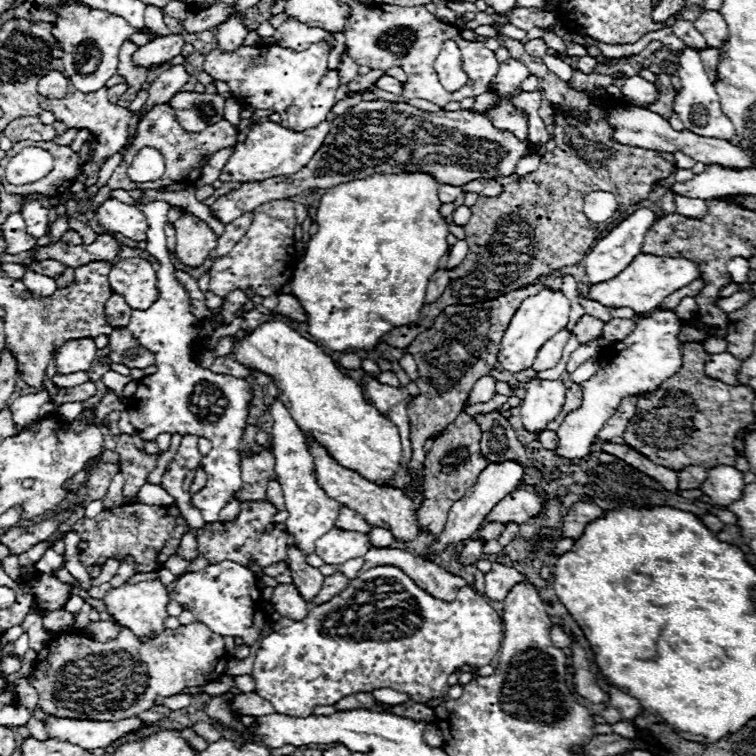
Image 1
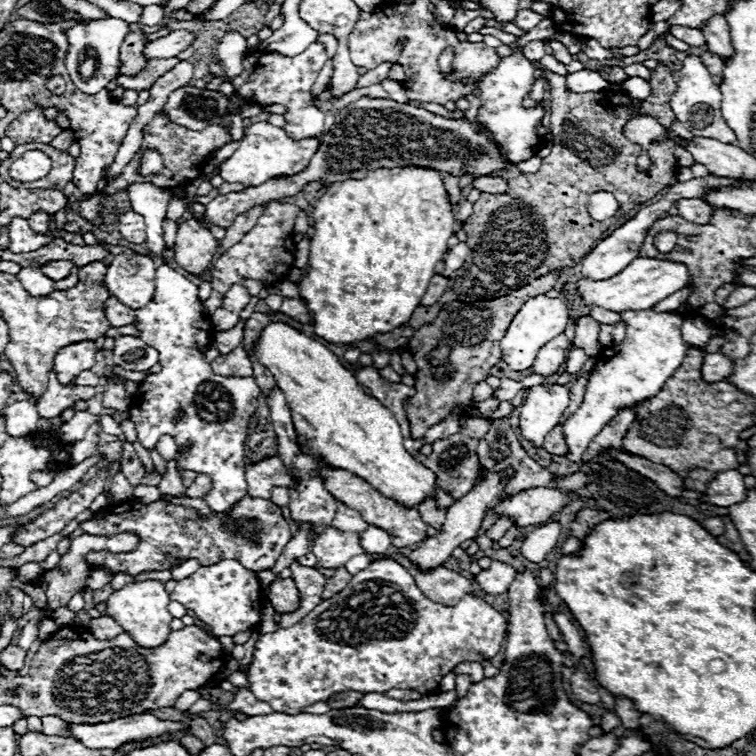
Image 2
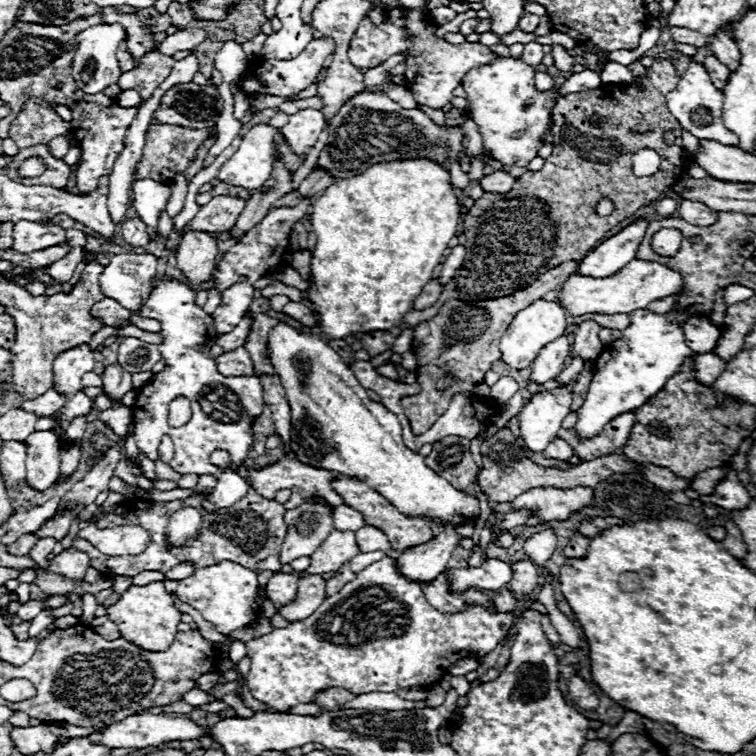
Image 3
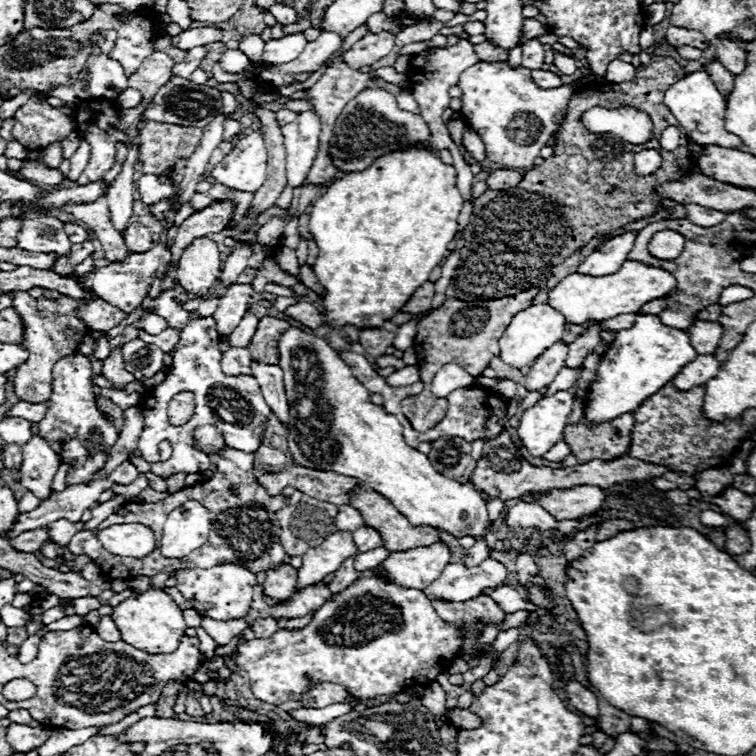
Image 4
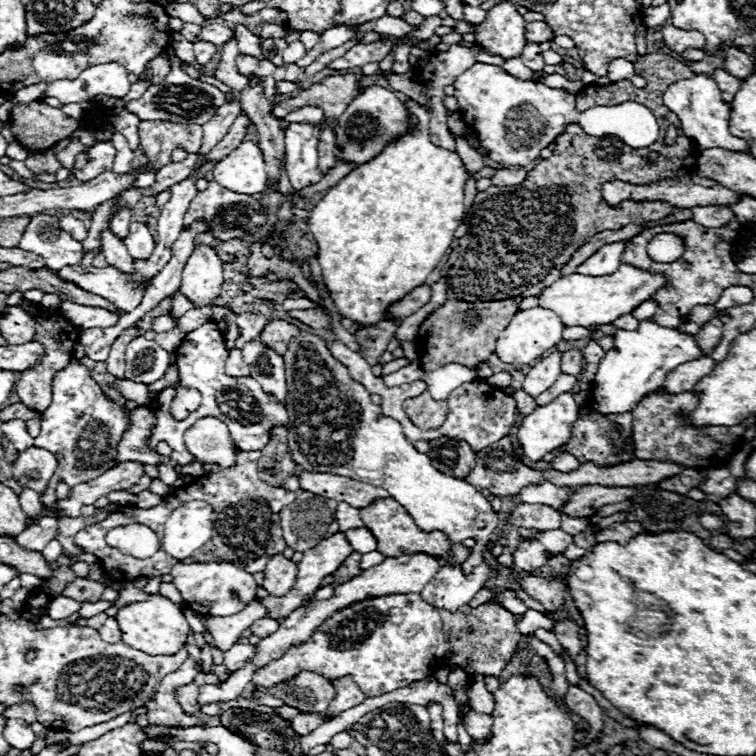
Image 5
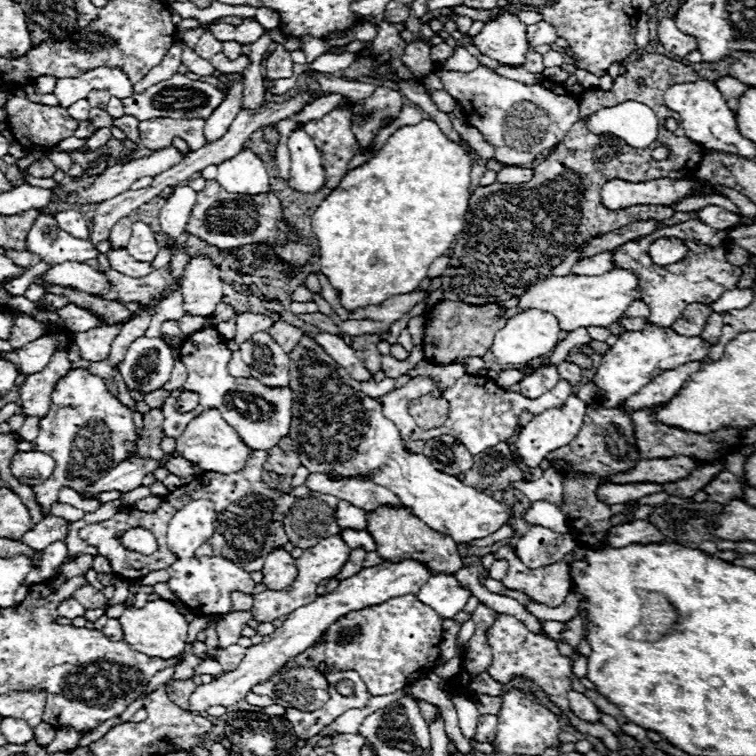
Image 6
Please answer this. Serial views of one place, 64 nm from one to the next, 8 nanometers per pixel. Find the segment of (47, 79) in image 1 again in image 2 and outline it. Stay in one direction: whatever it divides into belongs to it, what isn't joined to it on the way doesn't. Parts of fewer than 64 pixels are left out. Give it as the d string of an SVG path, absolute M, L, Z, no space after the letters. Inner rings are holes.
M50 76L50 78L46 80L46 90L50 90L50 92L56 94L56 96L60 96L60 94L64 94L64 90L66 90L66 80L64 80L62 76Z

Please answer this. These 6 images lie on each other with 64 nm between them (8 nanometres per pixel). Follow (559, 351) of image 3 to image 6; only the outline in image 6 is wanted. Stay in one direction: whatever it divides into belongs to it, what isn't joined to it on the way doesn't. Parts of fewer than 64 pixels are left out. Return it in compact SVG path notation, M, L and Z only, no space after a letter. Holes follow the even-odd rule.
M554 364L548 366L536 366L532 374L526 374L524 380L520 380L520 390L526 398L538 398L550 388L554 388L558 382L558 368Z

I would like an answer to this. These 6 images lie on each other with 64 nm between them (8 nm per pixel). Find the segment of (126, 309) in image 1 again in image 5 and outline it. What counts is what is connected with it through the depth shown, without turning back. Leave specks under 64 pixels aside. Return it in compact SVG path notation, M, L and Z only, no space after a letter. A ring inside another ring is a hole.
M62 302L62 312L70 316L72 324L78 324L78 328L110 328L120 320L120 314L110 312L106 308L96 306L82 306L74 302ZM158 316L158 318L154 318L152 324L150 324L150 328L152 328L156 334L166 332L166 330L170 330L170 328L174 328L174 326L176 326L176 324L174 324L168 316Z

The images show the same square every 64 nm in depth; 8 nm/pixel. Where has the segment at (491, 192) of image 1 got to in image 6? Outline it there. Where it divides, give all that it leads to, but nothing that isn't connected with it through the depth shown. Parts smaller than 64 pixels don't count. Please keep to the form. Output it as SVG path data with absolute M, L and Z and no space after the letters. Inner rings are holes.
M506 166L498 172L496 182L502 184L522 184L526 180L530 180L532 176L532 168L522 168L522 166Z

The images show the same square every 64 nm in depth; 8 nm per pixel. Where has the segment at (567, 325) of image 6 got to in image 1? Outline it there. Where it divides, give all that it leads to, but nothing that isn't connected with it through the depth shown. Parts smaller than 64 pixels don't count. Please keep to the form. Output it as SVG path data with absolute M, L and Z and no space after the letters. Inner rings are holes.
M640 254L630 262L626 270L622 270L614 280L602 282L602 284L592 284L588 290L588 296L592 300L598 300L604 306L626 306L632 308L634 312L648 312L654 310L662 304L666 296L672 292L680 290L682 286L690 284L700 276L700 264L688 258L670 258L670 256L654 256L654 254Z

